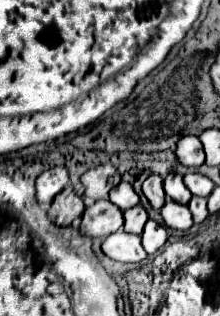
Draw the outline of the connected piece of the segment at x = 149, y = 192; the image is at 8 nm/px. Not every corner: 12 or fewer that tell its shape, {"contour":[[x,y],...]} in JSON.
{"contour":[[150,175],[142,191],[154,209],[166,203],[162,177]]}

